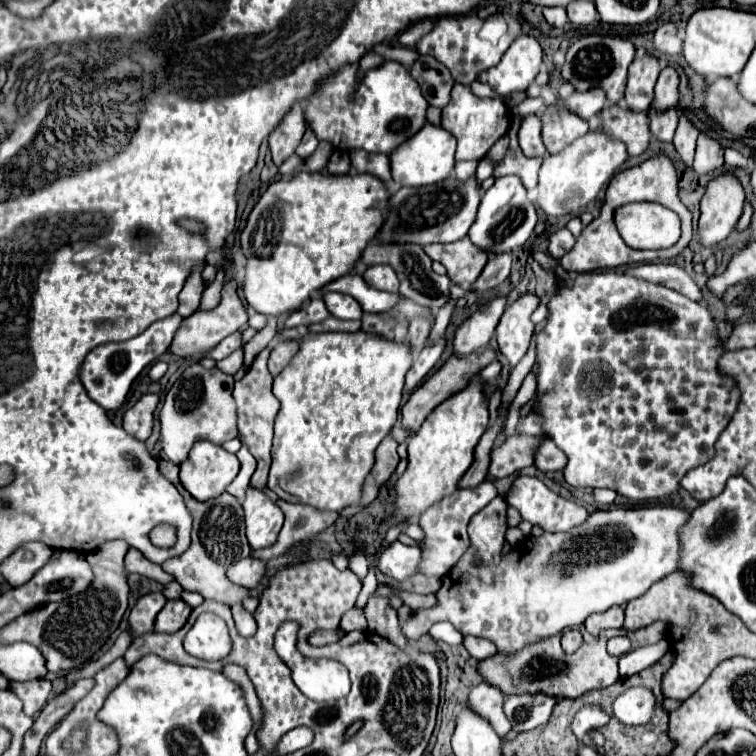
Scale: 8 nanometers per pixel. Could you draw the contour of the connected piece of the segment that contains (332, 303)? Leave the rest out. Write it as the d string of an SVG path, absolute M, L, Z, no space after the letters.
M325 292L323 302L329 314L339 320L359 320L363 314L359 302L353 296L347 296L341 292Z

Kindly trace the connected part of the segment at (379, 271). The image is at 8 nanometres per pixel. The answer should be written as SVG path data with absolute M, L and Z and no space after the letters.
M385 264L371 266L361 276L371 288L377 288L383 292L397 292L399 290L399 280L397 280L397 274L391 270L391 266L385 266Z

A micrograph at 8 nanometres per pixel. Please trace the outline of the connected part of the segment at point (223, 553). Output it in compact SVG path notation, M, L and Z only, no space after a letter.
M163 460L163 474L167 480L171 480L177 488L179 494L185 498L185 506L193 516L193 534L191 534L191 546L177 558L169 558L163 564L163 570L173 574L177 582L189 590L189 592L199 592L203 598L211 598L217 602L225 604L235 604L241 602L245 596L249 596L247 588L229 584L225 572L229 568L231 560L239 560L251 554L251 548L245 538L245 522L243 522L243 508L241 504L231 496L231 494L221 494L217 500L207 500L207 502L197 502L191 498L191 494L181 486L179 482L179 466L173 462Z

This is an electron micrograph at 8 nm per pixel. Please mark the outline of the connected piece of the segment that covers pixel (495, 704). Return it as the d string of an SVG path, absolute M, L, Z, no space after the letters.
M483 682L475 686L469 694L469 708L477 716L487 720L495 728L501 740L505 740L505 734L511 730L511 724L509 720L505 720L505 714L503 714L503 702L505 702L505 694L497 692L497 688Z

